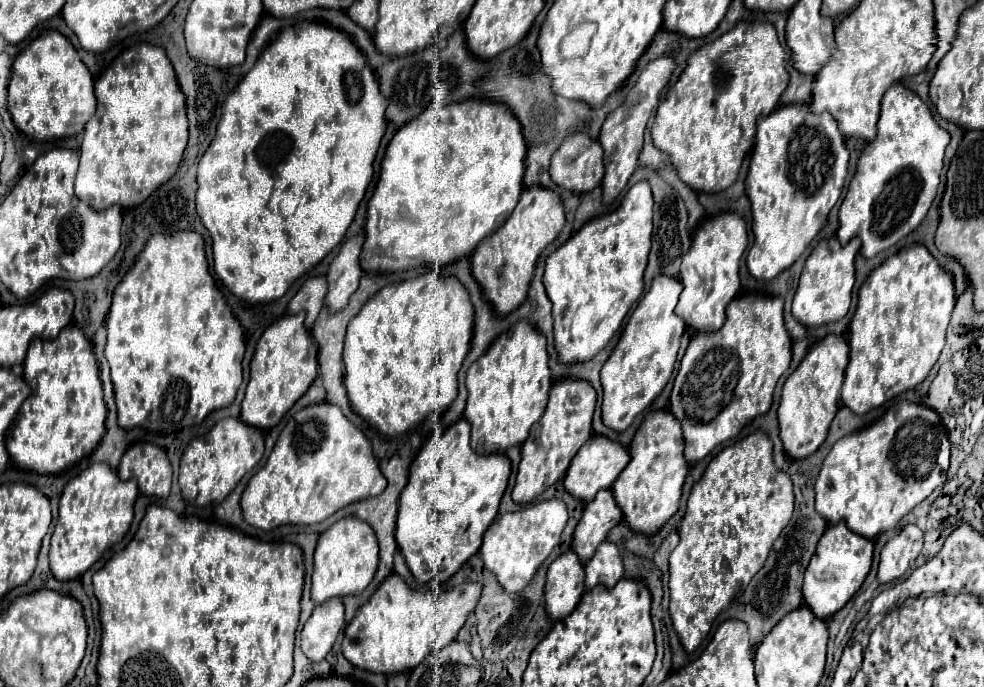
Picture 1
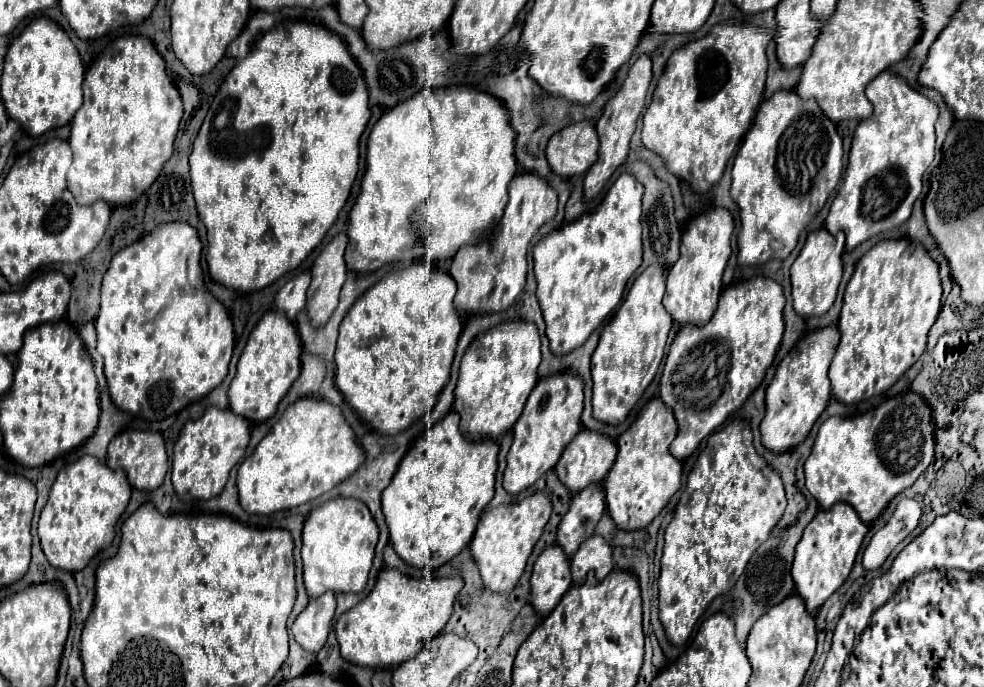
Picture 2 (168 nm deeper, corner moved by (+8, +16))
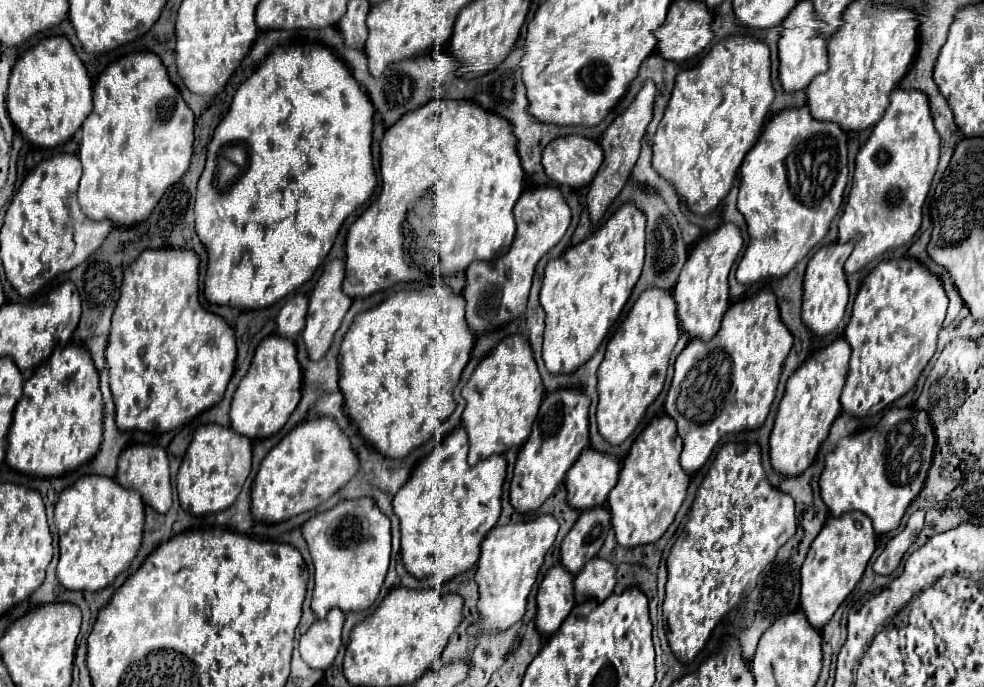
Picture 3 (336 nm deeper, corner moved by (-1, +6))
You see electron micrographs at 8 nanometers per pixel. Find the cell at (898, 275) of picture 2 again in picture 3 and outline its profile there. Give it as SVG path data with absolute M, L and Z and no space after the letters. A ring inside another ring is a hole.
M916 258L882 260L864 278L854 300L846 340L852 348L840 404L846 414L864 418L904 396L936 352L936 338L948 308L948 296L936 274Z

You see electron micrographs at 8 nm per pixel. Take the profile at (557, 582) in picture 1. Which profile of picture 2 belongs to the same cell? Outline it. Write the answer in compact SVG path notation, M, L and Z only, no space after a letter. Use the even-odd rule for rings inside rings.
M559 546L543 550L533 566L531 576L531 604L541 616L549 616L563 594L571 588L569 558Z

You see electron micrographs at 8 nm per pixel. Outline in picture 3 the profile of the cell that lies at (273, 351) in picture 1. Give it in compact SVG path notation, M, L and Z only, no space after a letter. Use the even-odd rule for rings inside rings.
M270 334L256 348L248 374L234 392L230 420L232 428L248 438L268 438L276 434L296 410L302 396L302 370L296 360L296 346L280 334Z

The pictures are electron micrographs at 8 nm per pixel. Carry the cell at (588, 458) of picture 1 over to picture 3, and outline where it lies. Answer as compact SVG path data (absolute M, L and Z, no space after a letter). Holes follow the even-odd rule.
M588 446L566 474L564 484L570 506L576 510L604 506L610 490L618 482L618 474L620 460L614 454L598 452Z

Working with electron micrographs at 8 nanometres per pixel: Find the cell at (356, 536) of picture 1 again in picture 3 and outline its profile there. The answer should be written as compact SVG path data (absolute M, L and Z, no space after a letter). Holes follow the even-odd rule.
M358 498L358 500L344 500L334 508L312 516L302 526L302 536L308 544L312 562L314 562L314 598L312 610L316 618L324 618L332 606L338 606L342 612L360 612L374 604L380 594L380 586L388 572L390 564L390 520L378 510L372 498Z

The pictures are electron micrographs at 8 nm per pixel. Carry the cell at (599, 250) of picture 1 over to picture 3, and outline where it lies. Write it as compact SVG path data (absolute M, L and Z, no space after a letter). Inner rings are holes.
M634 202L622 204L600 230L596 230L586 240L570 246L562 256L552 258L544 268L544 282L540 290L540 304L546 312L546 332L544 332L544 362L552 374L570 374L584 362L588 362L598 350L600 342L606 338L612 324L618 322L622 308L626 306L634 284L638 282L644 266L646 254L646 216Z

